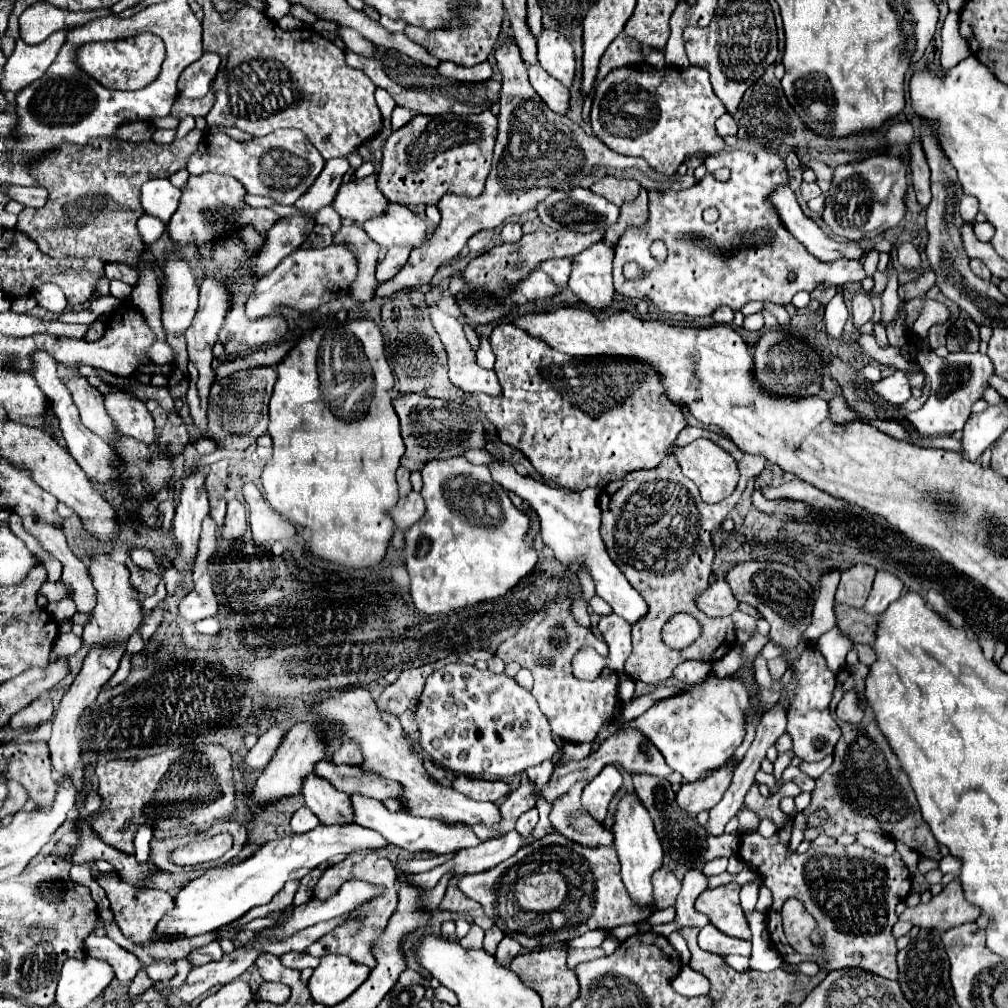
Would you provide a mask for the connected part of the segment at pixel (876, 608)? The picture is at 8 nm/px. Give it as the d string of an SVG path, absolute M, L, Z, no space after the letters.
M879 569L875 583L873 583L873 591L871 591L863 609L871 615L885 611L885 607L889 607L889 603L893 603L903 593L903 587L905 585L897 575L889 573L885 569Z

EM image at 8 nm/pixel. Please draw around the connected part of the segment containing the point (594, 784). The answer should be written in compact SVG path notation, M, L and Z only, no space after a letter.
M605 765L603 771L583 789L581 799L585 811L589 811L597 821L603 821L607 815L607 807L613 795L619 791L623 783L621 773L615 765Z

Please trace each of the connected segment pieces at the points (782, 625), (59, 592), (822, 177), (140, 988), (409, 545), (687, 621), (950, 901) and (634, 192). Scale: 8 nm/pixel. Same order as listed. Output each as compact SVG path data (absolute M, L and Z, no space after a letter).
M743 561L727 571L725 581L737 595L739 603L749 603L771 625L769 639L781 645L785 651L793 651L801 645L803 633L811 623L815 595L811 585L791 567L781 561Z
M45 581L41 585L41 591L39 591L43 597L47 597L49 601L59 601L61 598L64 598L68 594L68 588L64 585L61 585L60 582L51 582Z
M811 159L808 163L809 168L811 168L817 176L817 184L823 193L827 193L831 188L832 178L834 170L823 162L816 159Z
M139 971L137 973L137 977L133 979L133 983L129 985L129 997L135 997L135 995L139 995L139 993L143 993L147 987L151 987L153 985L153 981L143 973L143 971Z
M465 457L433 459L425 463L421 475L427 511L405 531L403 549L417 611L439 615L489 601L529 575L537 563L537 553L525 543L529 517L509 501L485 465L471 465Z
M675 615L665 623L665 627L661 631L661 639L671 649L685 649L693 641L697 641L697 637L701 637L701 633L703 633L701 623L695 617Z
M959 879L951 881L939 895L931 897L929 903L919 903L915 907L907 907L899 919L909 921L919 929L939 929L949 931L951 927L971 923L979 917L979 907L973 907L965 901Z
M605 177L601 181L597 181L595 185L591 185L591 191L595 191L597 195L609 199L609 202L617 206L621 206L625 202L631 203L637 199L639 195L639 183L631 181L631 179L615 179L615 177Z

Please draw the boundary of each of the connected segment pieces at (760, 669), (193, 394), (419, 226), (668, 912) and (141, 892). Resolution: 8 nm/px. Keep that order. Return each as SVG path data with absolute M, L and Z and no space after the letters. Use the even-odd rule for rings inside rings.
M761 657L755 659L755 679L757 679L761 689L767 689L767 691L773 689L773 679L771 679L771 675L767 671L767 661L761 659Z
M207 279L199 283L199 307L193 317L191 327L185 331L185 341L187 341L187 351L189 351L189 391L187 391L187 405L189 413L193 419L193 425L199 427L201 433L207 431L207 399L209 399L209 389L213 381L217 379L217 373L211 367L213 355L211 349L217 341L217 331L221 329L225 311L229 309L229 297L223 291L221 285L217 285L215 279Z
M387 203L387 209L379 217L371 217L363 223L363 229L371 239L383 247L407 245L419 247L427 239L427 225L405 205Z
M671 907L671 909L665 909L665 911L657 911L655 915L651 915L651 917L647 917L645 919L651 927L653 925L663 925L663 923L671 923L671 921L675 921L675 907Z
M101 875L99 885L109 895L111 911L115 913L115 921L117 921L117 927L121 929L121 933L125 937L129 937L131 941L135 941L135 943L153 941L157 923L173 909L173 897L169 893L165 893L165 891L159 891L159 889L137 889L137 887L131 887L125 881L121 881L117 877L111 877L111 875Z

